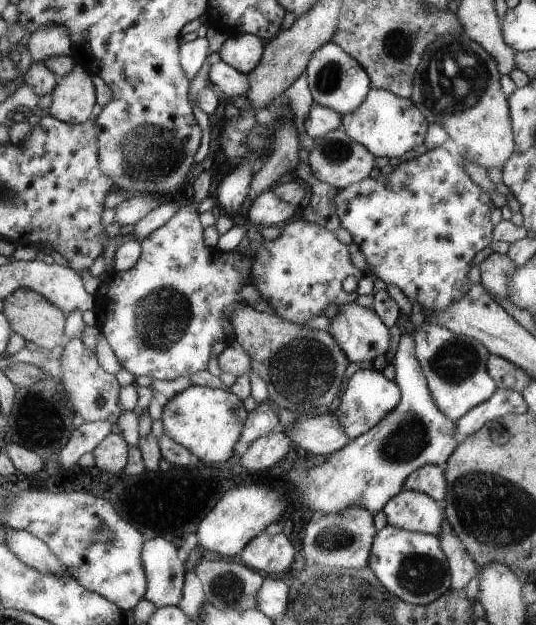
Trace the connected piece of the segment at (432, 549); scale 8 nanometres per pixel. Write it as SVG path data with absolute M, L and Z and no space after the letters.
M387 524L375 534L367 565L387 591L411 605L430 604L453 587L450 563L441 539L426 532L413 532Z

